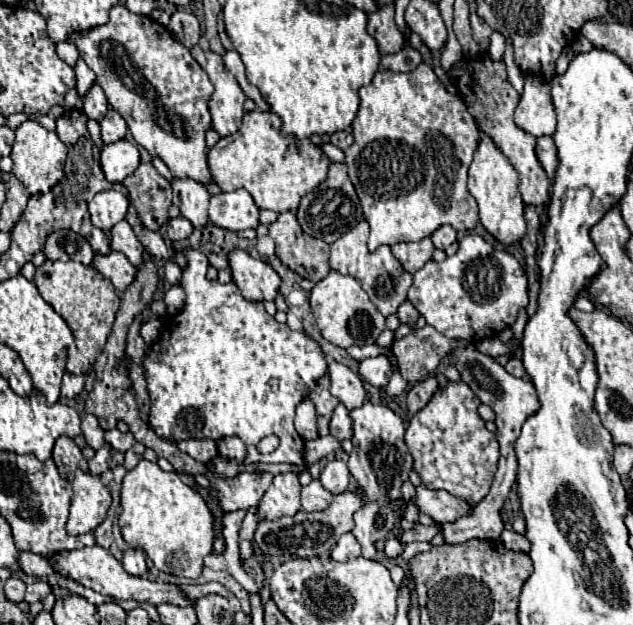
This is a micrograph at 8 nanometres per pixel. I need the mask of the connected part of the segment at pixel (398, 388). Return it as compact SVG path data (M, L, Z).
M389 354L389 360L391 360L391 364L393 364L393 378L391 378L391 382L387 384L387 388L385 388L385 392L387 392L387 396L401 396L405 390L407 390L407 382L401 378L401 374L395 370L395 358L393 358L393 354Z

